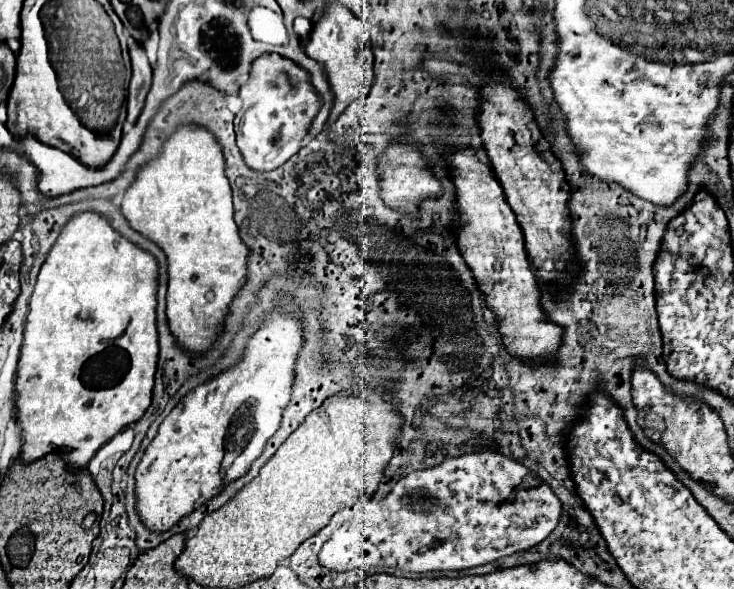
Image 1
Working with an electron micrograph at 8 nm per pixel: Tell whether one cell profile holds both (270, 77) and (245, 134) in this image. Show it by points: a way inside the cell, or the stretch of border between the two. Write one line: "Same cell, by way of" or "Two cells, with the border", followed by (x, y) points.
Same cell, by way of (258, 109), (251, 115)

